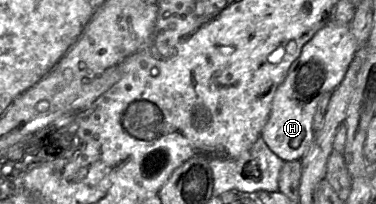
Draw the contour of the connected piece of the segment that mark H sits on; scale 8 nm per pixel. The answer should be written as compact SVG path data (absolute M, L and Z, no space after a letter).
M328 21L303 46L275 92L268 120L260 135L281 160L301 161L305 156L314 139L313 117L317 105L323 95L331 94L340 85L358 48L349 24L332 21Z

